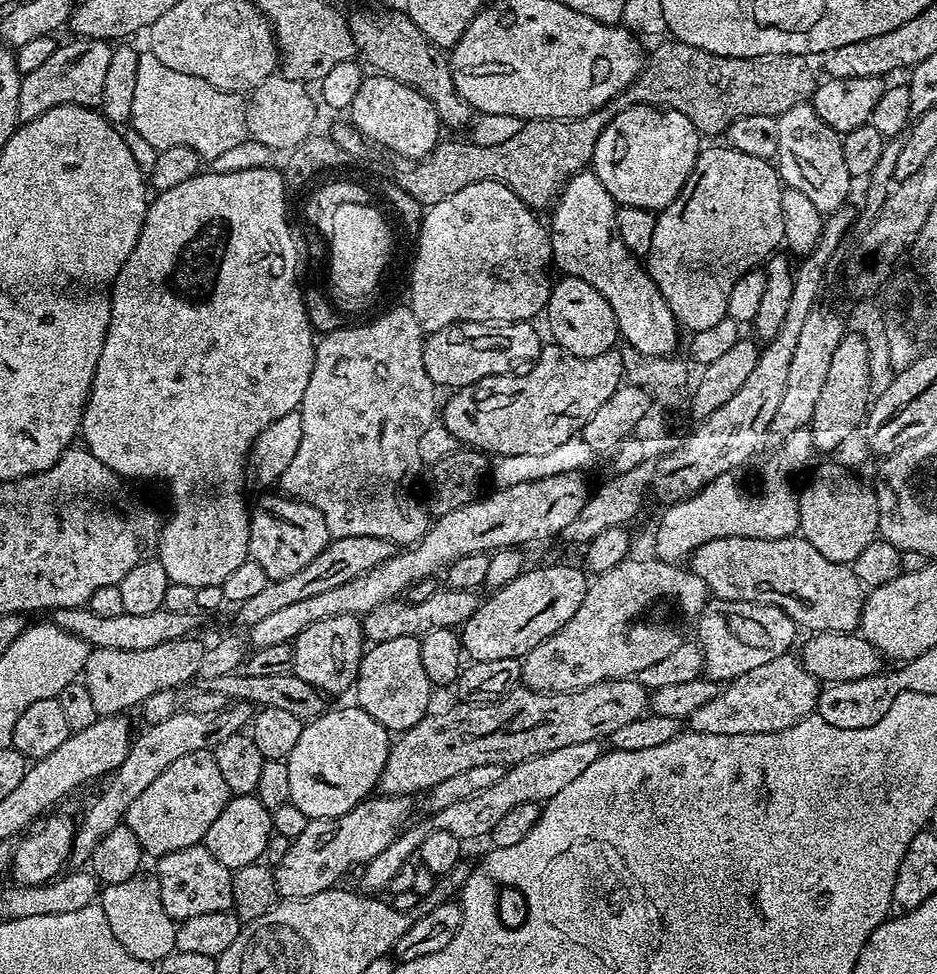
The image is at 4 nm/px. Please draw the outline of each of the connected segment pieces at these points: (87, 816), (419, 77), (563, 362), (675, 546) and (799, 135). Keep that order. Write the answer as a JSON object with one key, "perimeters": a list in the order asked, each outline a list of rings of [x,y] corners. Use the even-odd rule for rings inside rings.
{"perimeters":[[[[243,702],[229,703],[218,714],[194,714],[187,710],[178,710],[170,718],[163,722],[147,725],[144,733],[137,735],[133,739],[130,750],[116,771],[107,777],[104,789],[92,800],[92,805],[84,812],[80,824],[75,825],[76,837],[72,839],[71,863],[76,866],[84,866],[89,863],[102,838],[110,834],[118,825],[124,823],[124,815],[130,810],[130,806],[138,799],[138,794],[166,770],[166,766],[171,766],[177,758],[182,758],[185,754],[194,754],[198,750],[212,752],[218,742],[223,742],[225,738],[230,738],[230,734],[244,732],[249,727],[254,715],[253,705]]],[[[360,8],[353,16],[349,15],[347,21],[359,59],[369,69],[417,88],[436,107],[440,123],[445,129],[467,129],[473,123],[472,107],[460,98],[456,90],[456,78],[449,57],[428,41],[426,34],[422,34],[414,22],[410,22],[407,12],[375,12],[372,8]]],[[[548,342],[541,347],[535,366],[526,374],[491,376],[465,388],[455,389],[445,404],[443,401],[442,423],[461,445],[485,454],[546,454],[584,429],[594,410],[603,406],[606,398],[610,398],[610,394],[614,394],[614,390],[618,390],[623,383],[624,367],[619,351],[598,354],[594,358],[578,358],[570,354],[570,350],[562,350],[562,346]]],[[[807,427],[794,430],[794,434],[783,437],[780,444],[768,456],[764,469],[760,472],[760,493],[757,496],[747,496],[740,489],[740,484],[733,473],[727,472],[714,478],[702,490],[698,490],[690,498],[680,500],[676,504],[667,505],[663,509],[664,517],[656,528],[656,552],[659,559],[669,562],[684,562],[692,555],[692,551],[714,538],[741,536],[742,538],[786,538],[797,535],[800,526],[800,501],[797,489],[792,489],[792,479],[811,462],[814,457],[812,434]]],[[[811,103],[790,106],[776,117],[778,126],[778,150],[774,157],[774,167],[780,173],[785,185],[801,194],[806,194],[810,202],[821,214],[831,214],[845,207],[848,191],[854,184],[854,177],[846,170],[842,158],[842,136],[834,131],[812,108]]]]}

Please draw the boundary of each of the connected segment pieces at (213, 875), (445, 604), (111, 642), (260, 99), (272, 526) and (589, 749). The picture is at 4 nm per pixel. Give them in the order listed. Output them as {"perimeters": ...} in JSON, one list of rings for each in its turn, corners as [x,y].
{"perimeters":[[[[203,846],[174,850],[155,861],[154,877],[161,888],[162,906],[175,922],[196,918],[200,914],[226,912],[232,908],[232,872]]],[[[441,586],[437,592],[432,592],[428,597],[417,598],[413,601],[405,598],[397,598],[382,602],[382,606],[374,606],[374,610],[365,612],[362,617],[362,629],[365,641],[377,644],[378,642],[390,642],[390,638],[406,638],[425,636],[430,630],[442,630],[443,628],[459,629],[471,618],[474,610],[482,602],[476,592],[466,590],[454,590],[447,586]]],[[[87,606],[83,608],[57,608],[51,613],[51,623],[62,630],[82,638],[92,648],[106,650],[150,650],[150,646],[162,646],[162,642],[182,640],[193,635],[201,617],[195,611],[177,614],[175,610],[159,608],[154,614],[118,614],[118,618],[98,618]]],[[[273,74],[255,87],[246,103],[246,124],[251,139],[262,142],[273,152],[289,152],[305,141],[312,133],[316,120],[316,106],[308,94],[307,85]]],[[[275,495],[264,496],[254,504],[248,521],[248,555],[266,570],[269,580],[287,578],[302,570],[302,566],[326,550],[330,539],[326,522],[318,510],[290,496]]],[[[600,740],[590,742],[573,742],[571,746],[562,746],[562,750],[550,750],[550,754],[538,754],[522,762],[506,767],[505,774],[494,786],[487,787],[473,797],[451,803],[444,810],[431,813],[431,827],[435,830],[446,830],[462,842],[476,840],[479,836],[491,837],[494,825],[509,812],[513,806],[522,806],[522,802],[534,802],[543,805],[544,801],[554,798],[566,785],[574,782],[578,774],[583,774],[593,762],[598,762],[602,754]]]]}

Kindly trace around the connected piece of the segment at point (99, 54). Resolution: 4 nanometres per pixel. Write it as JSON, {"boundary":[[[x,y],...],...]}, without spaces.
{"boundary":[[[72,38],[69,44],[61,43],[35,70],[23,73],[18,90],[18,114],[27,122],[54,110],[54,106],[77,104],[83,108],[96,108],[102,102],[102,85],[110,66],[113,45],[107,40]]]}

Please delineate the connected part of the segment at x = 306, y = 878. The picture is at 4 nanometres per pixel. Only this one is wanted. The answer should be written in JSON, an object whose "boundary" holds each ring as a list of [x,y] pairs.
{"boundary":[[[380,794],[364,800],[341,816],[309,820],[306,830],[302,830],[302,834],[291,841],[290,850],[282,854],[282,862],[272,868],[277,897],[285,900],[310,898],[310,894],[322,894],[322,890],[337,887],[351,868],[359,869],[382,854],[382,850],[404,831],[412,803],[407,796]]]}

